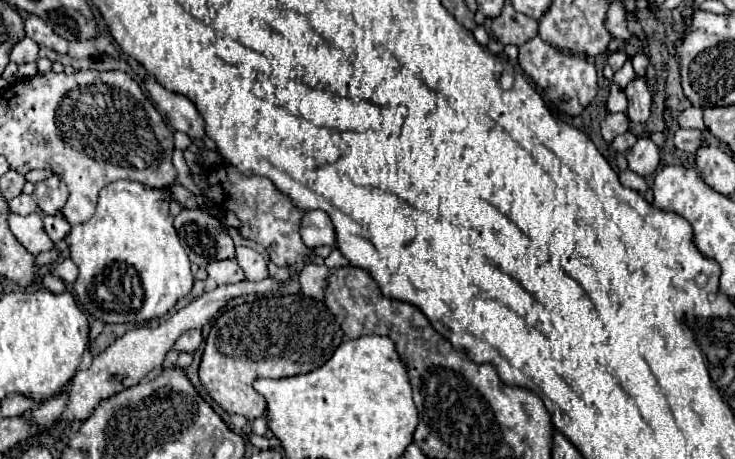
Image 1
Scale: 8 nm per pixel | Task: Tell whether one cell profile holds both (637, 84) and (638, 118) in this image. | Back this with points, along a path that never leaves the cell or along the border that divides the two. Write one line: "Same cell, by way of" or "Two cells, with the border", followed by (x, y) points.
Same cell, by way of (637, 117)

